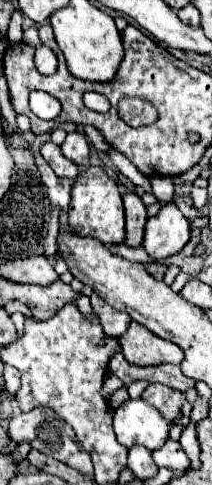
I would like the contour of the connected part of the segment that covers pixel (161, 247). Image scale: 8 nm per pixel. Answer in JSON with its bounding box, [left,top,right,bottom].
[143,203,189,261]

